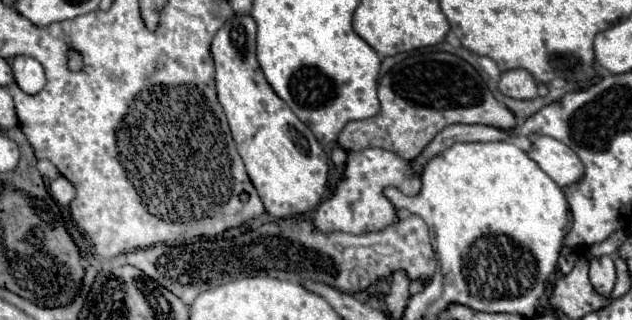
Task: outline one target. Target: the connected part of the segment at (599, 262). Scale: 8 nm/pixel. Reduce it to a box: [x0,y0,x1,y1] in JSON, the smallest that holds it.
[589,255,615,295]

